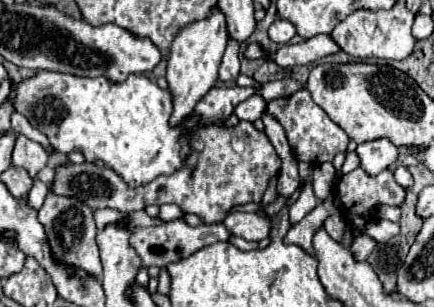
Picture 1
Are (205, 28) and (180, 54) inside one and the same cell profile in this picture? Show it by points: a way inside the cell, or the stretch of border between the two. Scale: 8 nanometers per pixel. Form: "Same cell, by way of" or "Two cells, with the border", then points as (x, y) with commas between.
Same cell, by way of (188, 52)

